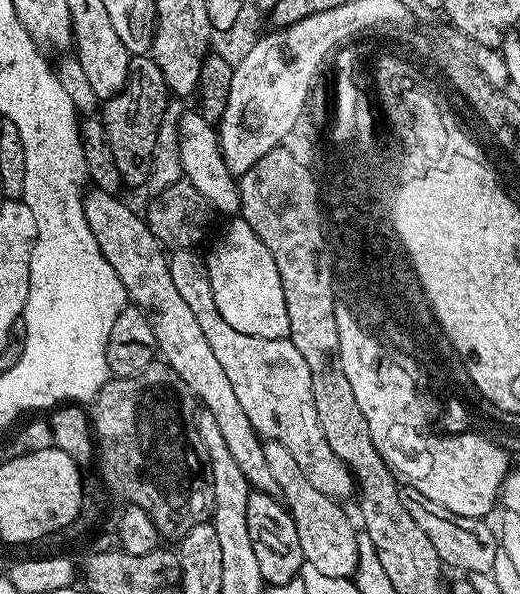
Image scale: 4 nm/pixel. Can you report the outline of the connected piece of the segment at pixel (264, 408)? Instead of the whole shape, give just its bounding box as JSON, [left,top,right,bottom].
[169,249,356,500]

